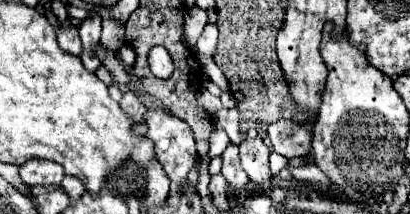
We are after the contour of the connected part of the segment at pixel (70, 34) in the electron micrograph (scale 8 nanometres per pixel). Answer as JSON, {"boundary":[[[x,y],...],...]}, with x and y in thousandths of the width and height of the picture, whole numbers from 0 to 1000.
{"boundary":[[[154,121],[139,140],[139,196],[154,234],[163,234],[168,252],[193,262],[202,215],[198,215],[198,178],[193,178],[193,140],[183,121]]]}

